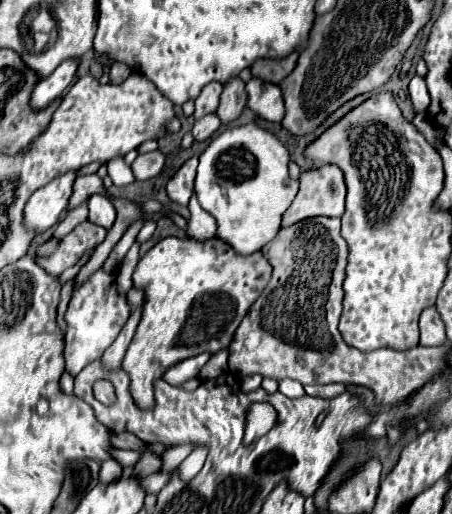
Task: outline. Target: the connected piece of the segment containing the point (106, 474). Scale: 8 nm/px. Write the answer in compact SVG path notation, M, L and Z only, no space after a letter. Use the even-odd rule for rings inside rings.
M105 460L101 462L101 472L99 472L99 482L115 482L121 478L121 466L115 460Z

